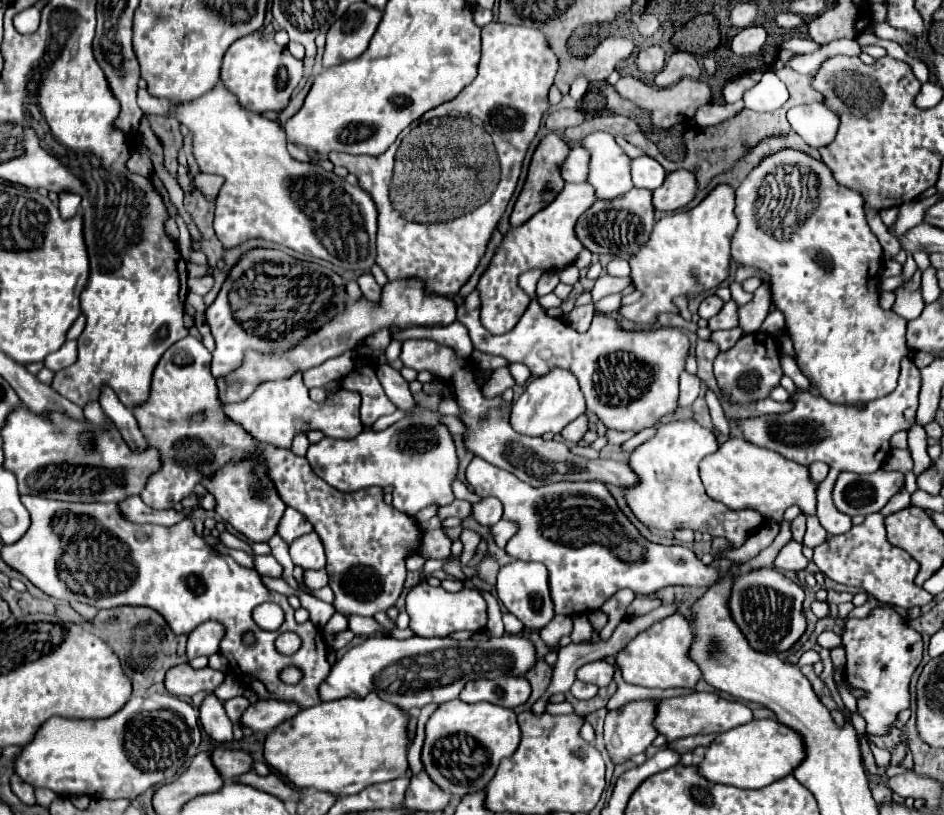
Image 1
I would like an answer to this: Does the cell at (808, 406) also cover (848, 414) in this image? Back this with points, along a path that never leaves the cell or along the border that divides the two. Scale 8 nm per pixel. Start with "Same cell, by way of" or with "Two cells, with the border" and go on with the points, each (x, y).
Same cell, by way of (830, 410)

